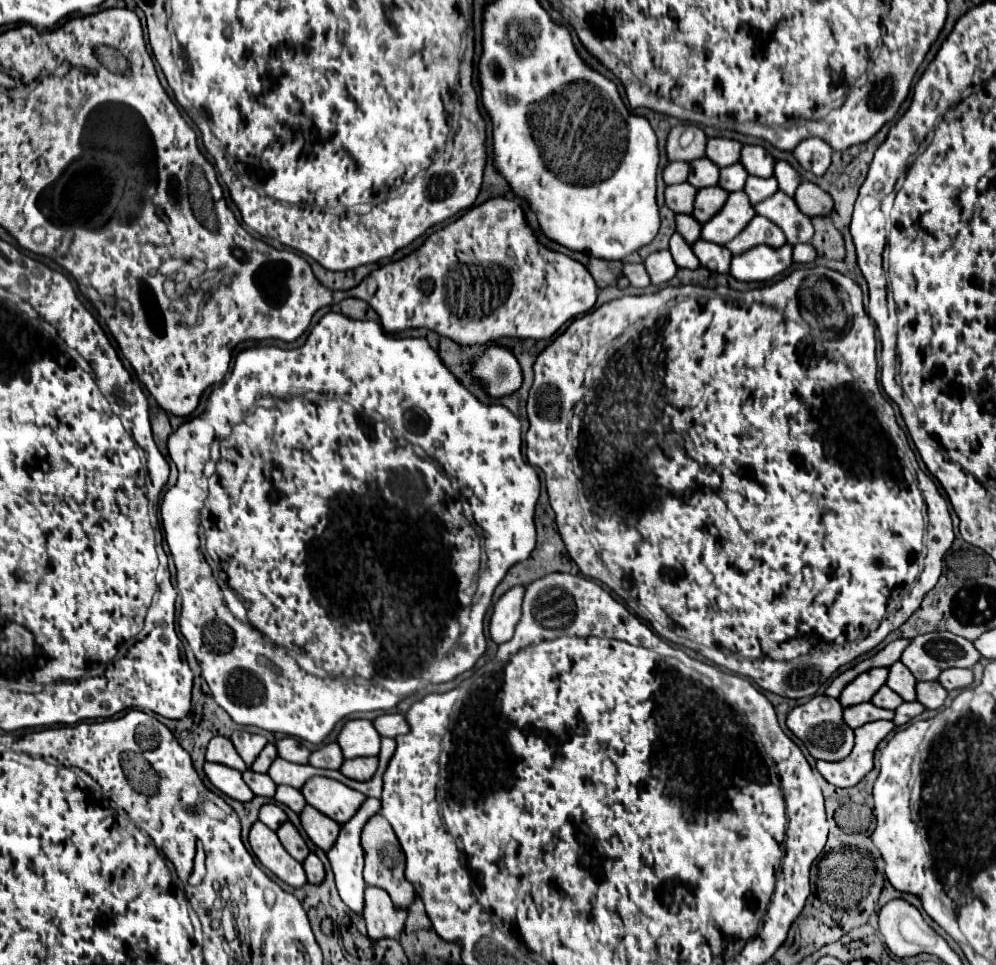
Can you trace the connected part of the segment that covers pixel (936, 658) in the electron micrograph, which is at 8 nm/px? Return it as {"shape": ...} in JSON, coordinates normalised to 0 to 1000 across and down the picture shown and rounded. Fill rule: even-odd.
{"shape":[[[930,656],[924,660],[918,660],[916,666],[912,668],[912,673],[908,673],[904,685],[918,697],[918,702],[922,706],[940,706],[942,699],[952,693],[952,691],[978,691],[984,685],[984,675],[978,670],[976,664],[962,660],[958,656]]]}

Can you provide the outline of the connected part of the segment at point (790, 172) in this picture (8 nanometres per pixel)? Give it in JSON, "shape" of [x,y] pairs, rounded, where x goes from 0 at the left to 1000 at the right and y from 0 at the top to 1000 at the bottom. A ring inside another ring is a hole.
{"shape":[[[781,167],[777,173],[777,183],[781,185],[781,196],[787,198],[789,202],[797,204],[801,192],[803,192],[803,181],[801,177],[791,169],[791,167]]]}

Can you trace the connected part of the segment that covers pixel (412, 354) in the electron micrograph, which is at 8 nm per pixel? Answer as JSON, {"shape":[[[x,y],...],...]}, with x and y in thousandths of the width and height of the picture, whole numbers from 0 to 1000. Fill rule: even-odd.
{"shape":[[[327,324],[323,331],[321,331],[321,335],[311,343],[311,347],[309,347],[309,353],[297,364],[297,362],[281,362],[281,360],[277,360],[277,358],[257,358],[257,360],[249,360],[249,362],[245,362],[245,364],[241,364],[239,368],[237,368],[237,378],[235,378],[235,382],[233,382],[233,389],[221,399],[221,403],[215,403],[213,407],[211,407],[211,411],[209,411],[209,420],[207,420],[207,426],[203,428],[203,430],[199,430],[199,432],[195,432],[195,434],[191,434],[191,436],[185,436],[173,451],[169,454],[169,469],[171,475],[175,480],[177,480],[177,484],[179,484],[179,501],[175,503],[175,505],[171,505],[169,509],[167,509],[167,513],[165,513],[165,519],[163,519],[163,525],[161,525],[161,534],[163,534],[163,544],[165,544],[165,552],[166,559],[169,561],[169,567],[171,567],[171,571],[173,571],[173,577],[175,577],[175,583],[177,583],[177,594],[179,594],[179,612],[181,612],[181,617],[183,617],[183,637],[181,637],[181,654],[183,654],[183,658],[185,661],[187,660],[187,664],[190,670],[193,670],[193,675],[195,675],[195,679],[197,679],[197,683],[199,683],[199,687],[201,687],[201,691],[203,691],[203,702],[207,704],[207,708],[209,708],[209,712],[211,712],[211,716],[213,716],[213,722],[217,724],[217,728],[239,749],[239,751],[255,751],[255,753],[261,753],[261,755],[265,755],[265,751],[267,751],[267,758],[271,758],[271,760],[285,760],[285,762],[295,762],[295,764],[301,764],[301,766],[305,766],[305,768],[311,768],[311,770],[315,770],[315,772],[319,772],[319,770],[323,770],[333,758],[335,758],[335,753],[339,751],[339,747],[343,747],[347,741],[351,741],[351,739],[359,739],[359,737],[380,737],[380,735],[386,735],[386,737],[390,737],[390,735],[394,735],[392,731],[400,731],[406,722],[410,722],[410,720],[414,720],[414,718],[418,718],[418,716],[422,716],[422,714],[426,714],[426,710],[422,710],[422,708],[444,708],[442,706],[442,687],[446,687],[444,691],[446,691],[446,706],[450,706],[450,704],[456,704],[458,699],[462,699],[462,697],[466,697],[466,695],[470,695],[470,693],[474,693],[476,691],[476,687],[484,681],[484,677],[486,677],[486,673],[488,673],[488,658],[482,654],[482,650],[484,650],[484,646],[486,646],[486,639],[488,639],[488,633],[490,633],[490,629],[492,629],[492,625],[494,625],[494,617],[496,611],[498,610],[498,606],[504,602],[504,598],[508,596],[508,592],[514,588],[514,585],[518,585],[518,583],[522,583],[522,581],[528,581],[530,577],[532,577],[532,573],[536,571],[536,567],[538,567],[538,546],[536,546],[536,527],[538,527],[538,521],[540,521],[540,513],[542,513],[542,494],[540,494],[540,488],[528,478],[528,474],[524,472],[524,467],[522,467],[522,461],[524,461],[524,440],[522,440],[522,436],[520,436],[520,432],[510,424],[510,422],[506,422],[506,420],[488,420],[488,418],[484,418],[484,416],[480,416],[456,389],[454,389],[454,384],[444,376],[444,372],[442,372],[442,368],[432,360],[432,355],[428,353],[428,351],[398,351],[398,349],[394,349],[392,345],[388,345],[378,333],[353,333],[351,328],[345,328],[343,324]],[[309,405],[319,405],[319,407],[337,407],[337,409],[343,409],[343,411],[349,411],[355,420],[363,420],[365,424],[376,424],[376,426],[382,426],[384,428],[384,432],[386,434],[382,434],[382,436],[378,436],[378,438],[369,438],[369,432],[367,430],[359,430],[359,426],[353,422],[353,418],[351,416],[345,416],[345,413],[329,413],[329,418],[311,418],[311,416],[307,416],[307,411],[295,411],[295,409],[305,409],[305,407],[309,407]],[[265,407],[271,407],[271,409],[275,409],[275,411],[285,411],[285,420],[275,420],[275,424],[267,424],[267,422],[257,422],[257,426],[255,428],[251,428],[251,430],[247,430],[249,426],[254,425],[258,420],[259,415]],[[225,452],[227,455],[223,455],[220,457],[219,453]],[[406,453],[412,457],[412,459],[416,459],[416,461],[422,461],[422,453],[426,453],[426,457],[430,457],[430,465],[426,465],[428,469],[434,469],[434,474],[438,474],[440,476],[440,480],[444,482],[444,486],[452,492],[452,494],[458,494],[460,496],[460,503],[462,503],[462,511],[472,519],[472,525],[474,525],[474,530],[476,533],[467,534],[464,532],[464,519],[462,519],[462,513],[454,507],[454,501],[452,501],[452,496],[448,494],[448,490],[442,486],[442,484],[436,484],[438,480],[436,480],[436,476],[432,476],[432,474],[428,474],[428,476],[424,476],[424,474],[420,474],[418,469],[416,469],[416,461],[410,461],[410,457],[406,457]],[[209,495],[209,515],[207,515],[207,505],[205,505],[205,501],[203,497]],[[482,554],[486,554],[486,570],[488,575],[490,575],[490,590],[488,592],[484,592],[484,596],[482,596],[482,575],[484,575],[484,565],[485,560]],[[202,566],[209,567],[207,571],[209,571],[209,575],[203,573]],[[410,662],[420,662],[420,666],[422,666],[422,670],[418,668],[418,670],[414,670],[412,668],[412,664]],[[291,675],[297,675],[297,677],[301,677],[301,679],[307,679],[307,681],[311,681],[319,691],[323,691],[329,699],[331,699],[331,704],[321,704],[321,702],[317,702],[317,699],[311,699],[311,697],[307,697],[307,695],[303,695],[299,689],[297,689],[297,683],[295,683],[295,687],[293,687],[293,679],[291,679]],[[261,679],[265,679],[265,681],[269,681],[271,685],[275,685],[281,693],[283,693],[283,699],[277,699],[277,697],[273,697],[273,693],[269,693],[269,691],[265,691],[265,689],[261,689],[259,687],[259,681]]]}

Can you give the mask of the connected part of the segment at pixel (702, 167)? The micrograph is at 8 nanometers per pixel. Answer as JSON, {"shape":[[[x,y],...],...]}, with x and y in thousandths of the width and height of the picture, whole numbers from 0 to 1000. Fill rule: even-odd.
{"shape":[[[705,163],[705,165],[695,167],[693,173],[695,173],[695,177],[693,177],[691,190],[695,190],[699,196],[721,192],[721,185],[723,185],[723,173],[717,171],[715,167],[711,167],[711,163]]]}

